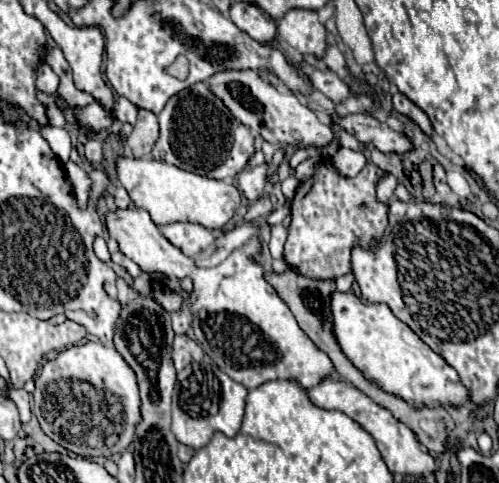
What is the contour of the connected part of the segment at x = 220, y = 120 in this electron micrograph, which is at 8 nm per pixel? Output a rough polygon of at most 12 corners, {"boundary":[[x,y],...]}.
{"boundary":[[206,83],[160,111],[154,159],[210,179],[246,167],[254,137]]}

